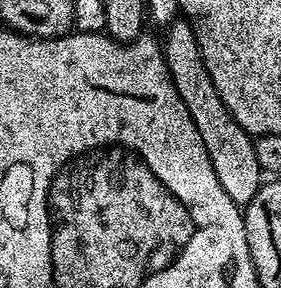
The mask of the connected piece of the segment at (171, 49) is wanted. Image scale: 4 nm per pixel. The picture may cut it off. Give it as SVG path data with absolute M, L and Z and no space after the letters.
M176 19L166 28L165 33L167 35L161 39L163 58L177 95L189 111L197 127L197 135L201 135L201 143L205 143L209 163L213 163L213 171L217 171L217 180L221 182L221 187L225 187L225 195L229 195L235 205L245 207L253 195L257 195L259 186L265 180L265 174L257 163L254 140L241 127L241 123L233 119L221 95L217 95L217 87L213 87L213 79L209 79L209 71L203 62L201 47L190 21Z

